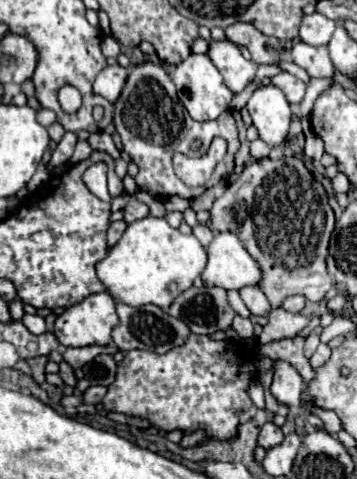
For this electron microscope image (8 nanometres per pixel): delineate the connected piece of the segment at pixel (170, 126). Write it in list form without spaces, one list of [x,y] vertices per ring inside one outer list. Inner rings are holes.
[[[142,61],[136,63],[134,67],[130,67],[126,85],[118,97],[118,101],[114,103],[114,127],[122,139],[124,151],[130,155],[130,159],[138,165],[138,177],[136,183],[150,191],[156,197],[168,197],[168,195],[180,195],[184,199],[192,199],[196,195],[202,195],[206,189],[214,187],[220,183],[220,179],[228,173],[232,173],[234,169],[234,155],[240,149],[240,141],[238,141],[238,129],[234,125],[234,119],[230,117],[230,113],[222,113],[218,119],[214,121],[194,121],[188,111],[184,111],[184,105],[180,103],[178,95],[176,95],[176,87],[170,79],[170,75],[166,73],[162,63],[152,63],[152,61]],[[214,137],[222,137],[228,143],[228,151],[226,157],[216,165],[212,177],[206,181],[206,185],[202,187],[184,187],[182,179],[174,173],[172,167],[172,155],[176,151],[188,155],[188,157],[202,157],[206,155],[206,151],[210,149],[210,143]],[[194,139],[202,141],[202,147],[198,151],[190,149],[190,143]]]

